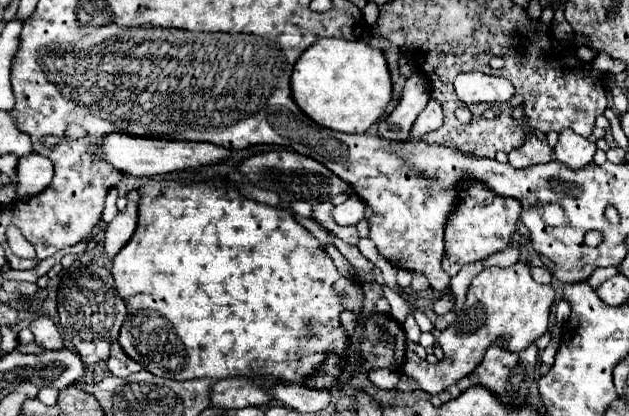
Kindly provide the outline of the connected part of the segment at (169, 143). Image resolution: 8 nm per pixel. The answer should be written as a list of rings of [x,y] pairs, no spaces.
[[[111,132],[107,134],[101,144],[95,146],[95,156],[109,162],[123,174],[131,176],[155,176],[155,174],[167,174],[175,170],[187,170],[197,168],[203,164],[213,164],[229,156],[229,150],[215,144],[205,142],[181,142],[181,140],[161,140],[161,138],[137,138],[131,134]]]

